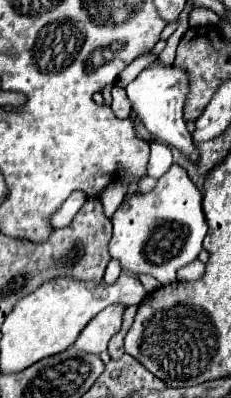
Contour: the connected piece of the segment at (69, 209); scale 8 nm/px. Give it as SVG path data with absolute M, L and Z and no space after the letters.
M74 191L52 215L50 220L52 226L61 228L69 225L86 200L87 197L83 192Z

